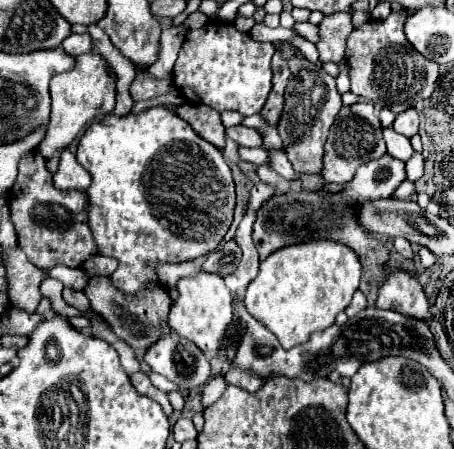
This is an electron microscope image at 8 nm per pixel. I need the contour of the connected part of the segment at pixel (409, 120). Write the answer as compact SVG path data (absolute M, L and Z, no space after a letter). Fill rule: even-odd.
M412 107L412 109L406 109L406 111L398 113L392 127L394 127L398 133L404 133L406 137L412 137L412 135L418 133L418 121L420 121L420 115L418 115L418 111Z

